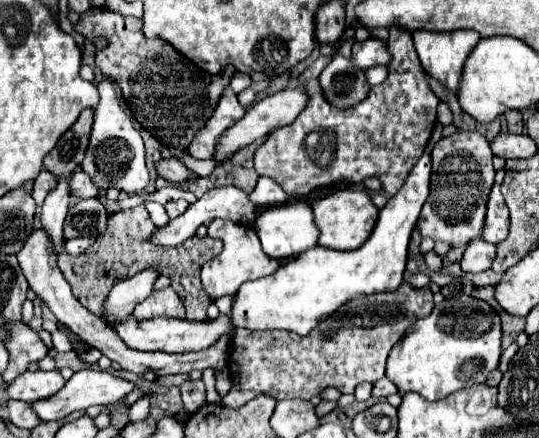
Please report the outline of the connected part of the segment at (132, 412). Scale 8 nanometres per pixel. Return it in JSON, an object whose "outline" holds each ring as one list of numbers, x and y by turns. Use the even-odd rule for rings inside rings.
{"outline":[[149,395,142,398,137,403,131,405,131,409,129,409,129,421,143,421,143,419,149,417,149,403,151,403,151,399]]}

